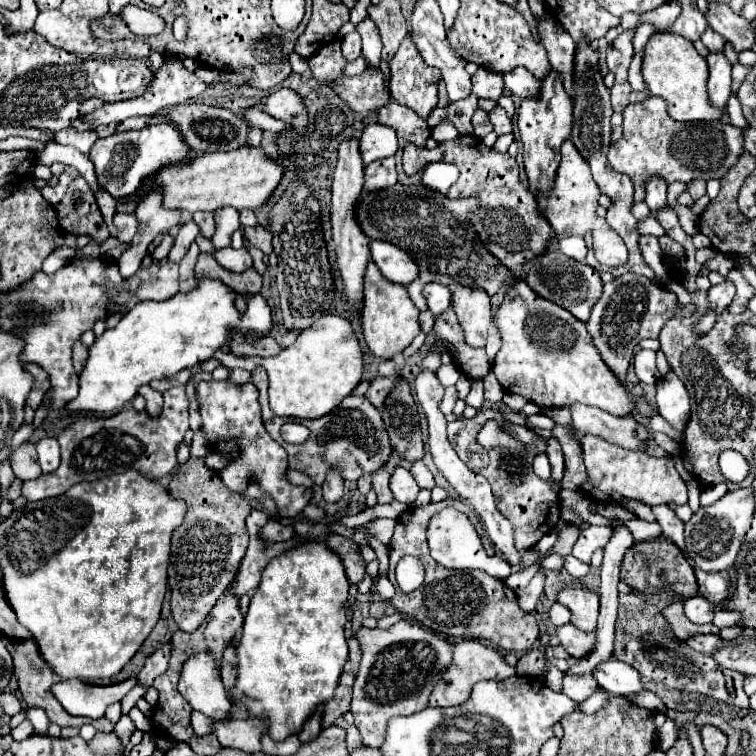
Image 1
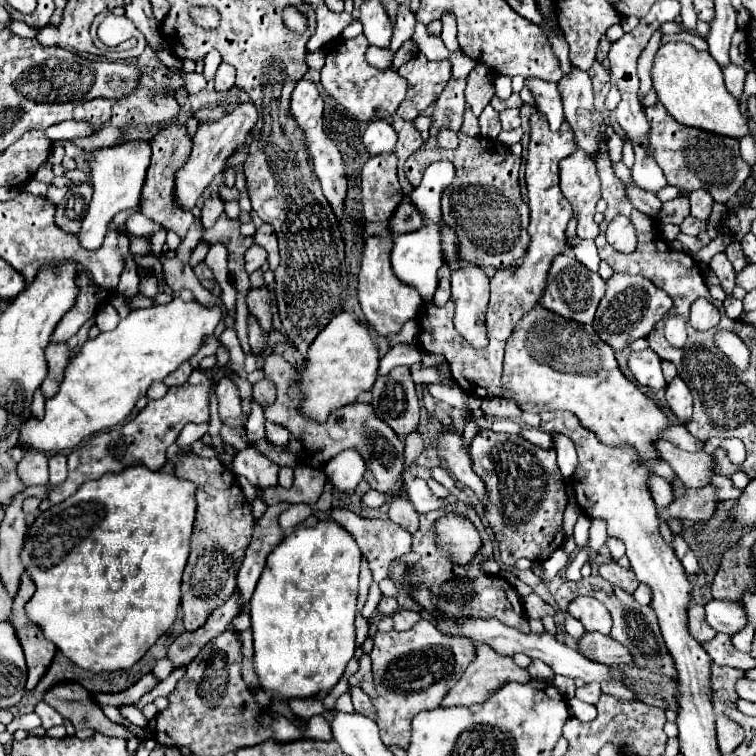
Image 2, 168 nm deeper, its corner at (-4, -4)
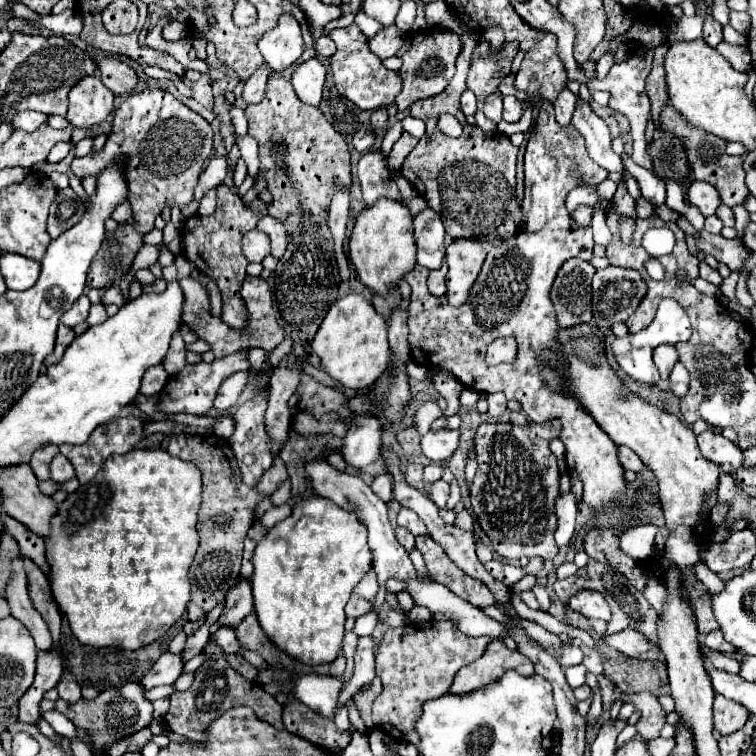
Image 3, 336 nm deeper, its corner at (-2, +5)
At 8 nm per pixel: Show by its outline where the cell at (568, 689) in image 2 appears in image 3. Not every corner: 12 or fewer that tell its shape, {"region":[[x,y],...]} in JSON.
{"region":[[583,664],[567,668],[565,676],[571,688],[585,682]]}

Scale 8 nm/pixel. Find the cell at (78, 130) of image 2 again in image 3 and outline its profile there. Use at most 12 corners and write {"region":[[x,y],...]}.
{"region":[[33,110],[15,114],[13,128],[35,132],[47,124],[47,114]]}

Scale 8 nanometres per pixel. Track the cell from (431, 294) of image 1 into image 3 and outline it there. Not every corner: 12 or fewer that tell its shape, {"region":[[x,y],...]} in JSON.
{"region":[[447,266],[429,272],[427,286],[433,296],[445,294]]}

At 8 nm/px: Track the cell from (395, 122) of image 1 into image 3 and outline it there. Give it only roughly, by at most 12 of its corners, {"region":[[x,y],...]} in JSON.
{"region":[[409,132],[393,144],[389,154],[391,170],[399,170],[407,154],[417,146]]}

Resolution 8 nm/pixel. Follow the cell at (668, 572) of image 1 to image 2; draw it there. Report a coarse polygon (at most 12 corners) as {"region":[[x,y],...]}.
{"region":[[615,561],[599,567],[599,575],[623,591],[637,587],[635,573]]}

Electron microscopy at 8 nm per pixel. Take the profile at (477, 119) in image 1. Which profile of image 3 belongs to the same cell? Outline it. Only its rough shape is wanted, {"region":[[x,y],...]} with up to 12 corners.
{"region":[[489,94],[483,112],[495,124],[501,122],[501,98]]}

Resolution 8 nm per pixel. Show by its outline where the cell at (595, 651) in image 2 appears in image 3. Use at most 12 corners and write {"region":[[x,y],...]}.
{"region":[[637,630],[605,636],[605,644],[639,660],[659,658]]}

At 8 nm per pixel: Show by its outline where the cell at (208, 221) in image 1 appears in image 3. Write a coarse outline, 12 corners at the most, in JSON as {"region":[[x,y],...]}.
{"region":[[211,188],[199,202],[199,214],[215,212],[217,190]]}

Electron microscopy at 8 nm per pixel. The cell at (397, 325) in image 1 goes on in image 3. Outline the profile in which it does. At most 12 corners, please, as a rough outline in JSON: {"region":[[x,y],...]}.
{"region":[[379,198],[349,238],[369,292],[387,296],[415,268],[413,216]]}

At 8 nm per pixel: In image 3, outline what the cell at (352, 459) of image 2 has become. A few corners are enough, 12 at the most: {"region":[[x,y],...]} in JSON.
{"region":[[357,416],[341,446],[361,470],[381,456],[381,420]]}

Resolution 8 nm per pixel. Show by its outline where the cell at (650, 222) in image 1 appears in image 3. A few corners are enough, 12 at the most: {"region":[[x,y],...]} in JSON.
{"region":[[705,230],[695,234],[697,248],[741,272],[749,256],[741,240],[725,240]]}

